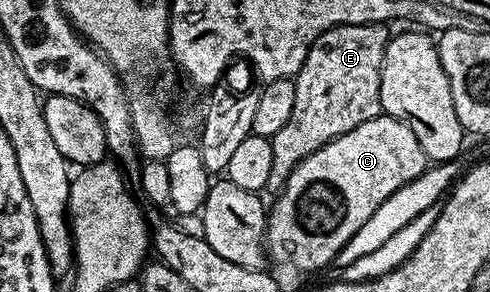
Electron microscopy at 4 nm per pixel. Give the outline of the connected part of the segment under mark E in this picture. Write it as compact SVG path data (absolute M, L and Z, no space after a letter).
M383 23L342 25L322 33L314 41L302 69L294 77L294 113L271 138L274 162L270 168L269 192L281 191L292 170L322 144L380 116L382 57L390 38L388 29Z

